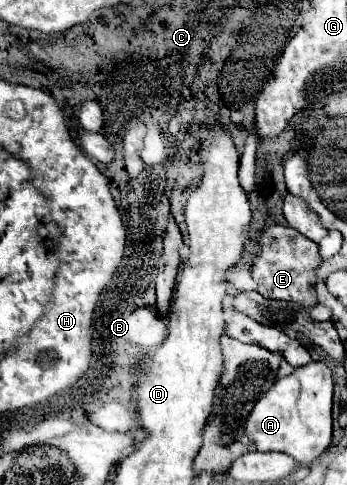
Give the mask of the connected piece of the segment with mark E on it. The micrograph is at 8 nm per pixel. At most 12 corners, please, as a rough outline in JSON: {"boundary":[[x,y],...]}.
{"boundary":[[290,226],[260,236],[252,264],[270,300],[316,306],[318,244]]}

